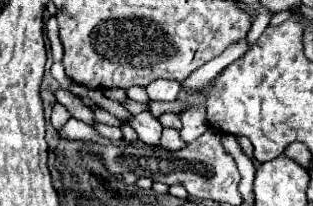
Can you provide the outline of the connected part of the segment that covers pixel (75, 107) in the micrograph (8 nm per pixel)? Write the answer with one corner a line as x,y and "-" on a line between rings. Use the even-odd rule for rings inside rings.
58,89
54,95
56,95
56,99
58,99
60,103
66,105
66,109
72,113
72,117
84,121
86,125
94,125
94,123
96,123
92,111
90,111
76,95
72,95
70,91
64,91
64,89

